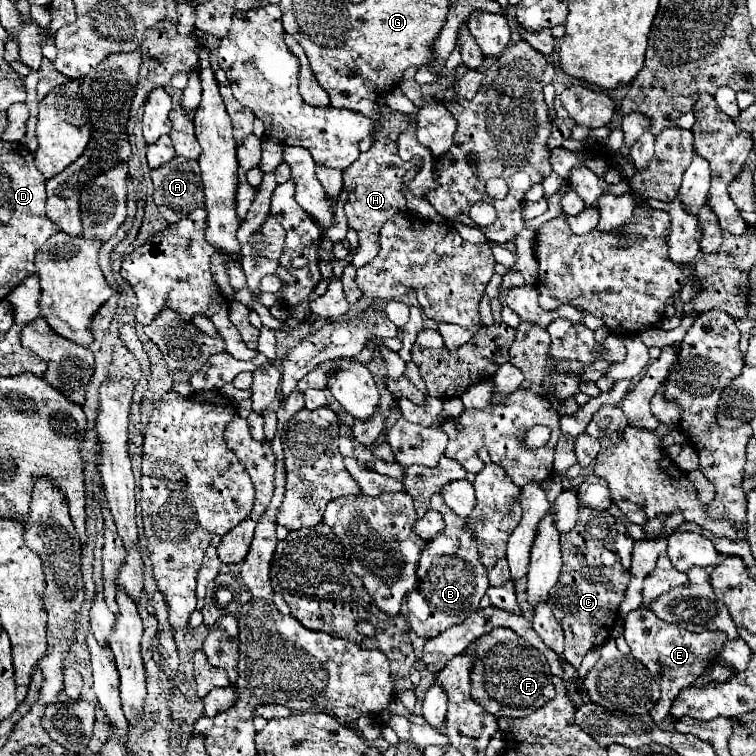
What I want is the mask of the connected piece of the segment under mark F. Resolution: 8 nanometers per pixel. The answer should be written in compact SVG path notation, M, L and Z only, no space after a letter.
M496 627L476 641L476 667L472 671L472 697L496 717L528 717L554 699L548 661L540 651L528 647L520 635L508 627Z

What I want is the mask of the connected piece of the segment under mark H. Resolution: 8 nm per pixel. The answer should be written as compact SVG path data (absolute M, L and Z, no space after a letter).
M382 137L372 143L372 147L366 153L360 153L356 163L352 163L348 169L342 171L344 175L344 189L348 191L348 201L344 203L346 219L352 229L356 229L360 237L358 253L352 259L354 267L364 267L366 261L372 261L380 251L380 229L384 223L398 215L400 209L408 209L406 195L404 195L404 181L402 177L410 171L422 165L422 157L414 157L412 161L402 161L398 157L398 145L396 141Z

